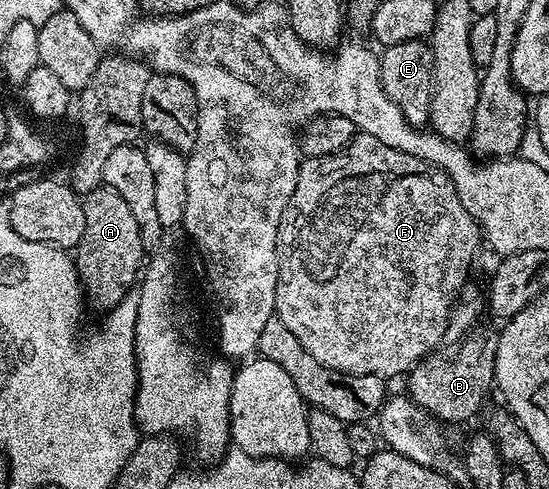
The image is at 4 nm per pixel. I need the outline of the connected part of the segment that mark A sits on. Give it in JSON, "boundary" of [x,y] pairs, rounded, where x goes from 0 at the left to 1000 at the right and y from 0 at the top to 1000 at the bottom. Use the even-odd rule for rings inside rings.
{"boundary":[[[189,380],[153,395],[151,446],[151,487],[137,509],[140,566],[148,573],[151,605],[160,620],[164,613],[177,630],[202,634],[226,605],[237,603],[240,589],[235,587],[251,579],[260,556],[268,509],[257,493],[253,454],[246,454],[239,421],[231,421],[209,389]]]}

